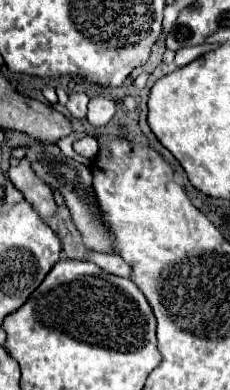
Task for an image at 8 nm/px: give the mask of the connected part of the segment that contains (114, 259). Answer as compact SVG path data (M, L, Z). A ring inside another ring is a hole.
M90 253L90 261L112 275L118 275L118 277L130 277L132 275L132 267L128 267L128 263L124 263L124 259L120 259L120 255Z

